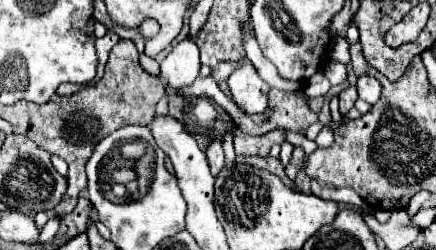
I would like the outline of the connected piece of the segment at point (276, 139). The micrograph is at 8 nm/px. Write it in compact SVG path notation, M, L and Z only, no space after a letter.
M283 128L271 130L265 136L249 136L245 132L235 132L235 136L233 136L235 152L239 156L261 156L261 158L265 158L265 156L269 156L269 148L273 144L281 144L285 140L285 134L287 134L287 130L283 130Z

